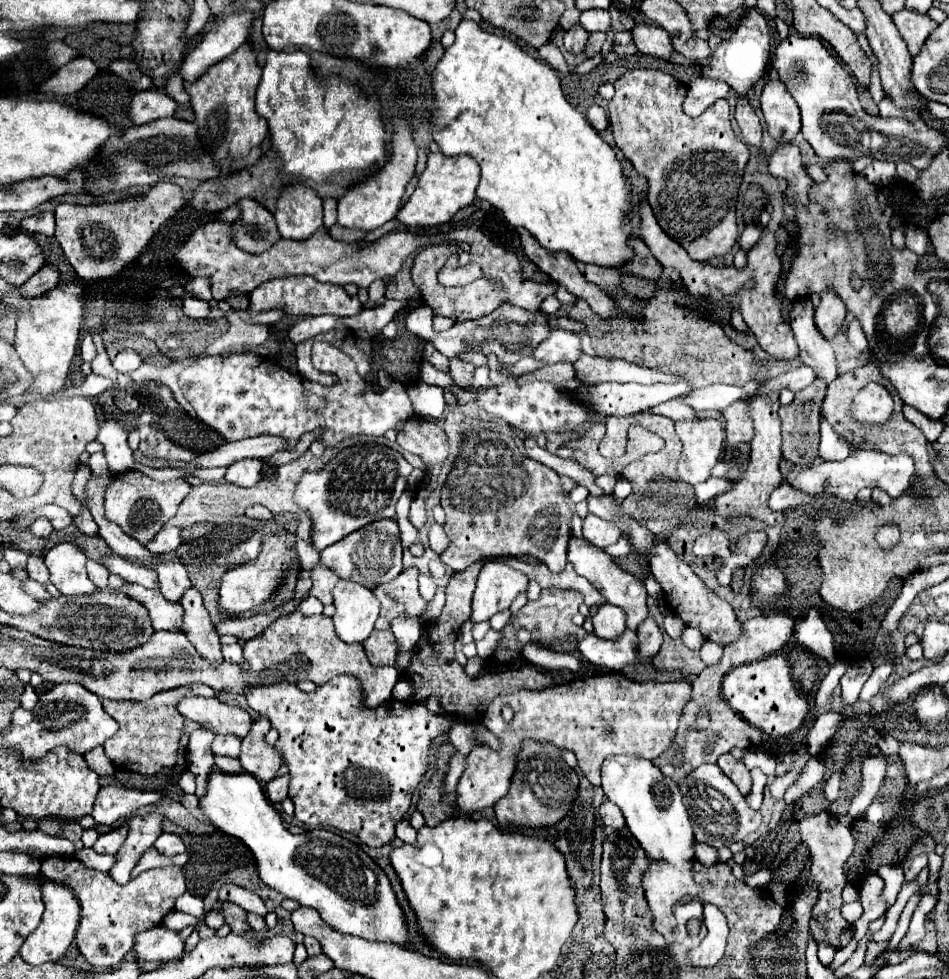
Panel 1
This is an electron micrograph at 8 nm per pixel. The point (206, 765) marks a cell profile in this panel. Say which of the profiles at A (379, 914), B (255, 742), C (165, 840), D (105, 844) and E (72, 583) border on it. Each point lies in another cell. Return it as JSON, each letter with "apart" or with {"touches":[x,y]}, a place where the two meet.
{"A":{"touches":[206,782]},"B":"apart","C":"apart","D":"apart","E":"apart"}

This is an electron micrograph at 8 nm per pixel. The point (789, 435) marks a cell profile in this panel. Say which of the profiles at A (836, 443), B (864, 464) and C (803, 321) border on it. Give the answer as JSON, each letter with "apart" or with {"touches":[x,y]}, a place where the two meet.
{"A":{"touches":[819,436]},"B":{"touches":[811,464]},"C":{"touches":[823,379]}}

